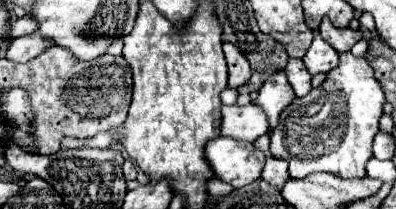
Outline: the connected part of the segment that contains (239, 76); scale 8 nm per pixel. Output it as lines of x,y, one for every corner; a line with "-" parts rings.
223,43
223,51
225,51
227,65
229,65
229,87
245,85
251,77
249,61
233,43

